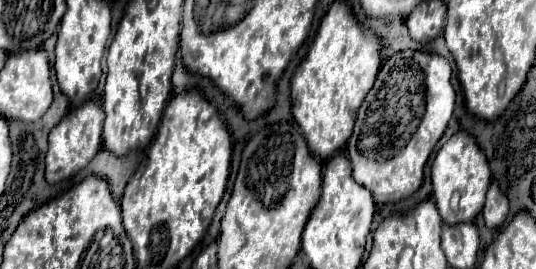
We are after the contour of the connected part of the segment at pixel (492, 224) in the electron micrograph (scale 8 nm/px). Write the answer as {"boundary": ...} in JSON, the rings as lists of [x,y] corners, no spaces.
{"boundary":[[[492,182],[486,194],[486,204],[482,210],[482,216],[486,220],[488,228],[500,228],[508,216],[510,210],[510,202],[508,198],[498,190],[498,184]]]}

